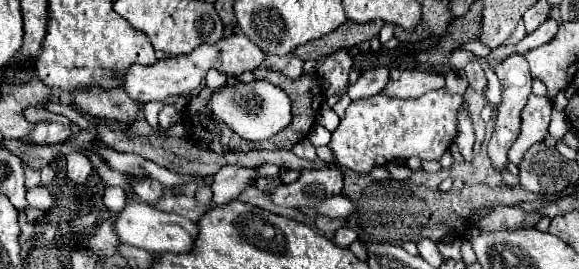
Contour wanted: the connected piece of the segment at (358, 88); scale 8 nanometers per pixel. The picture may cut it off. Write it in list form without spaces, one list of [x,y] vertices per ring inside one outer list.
[[[376,68],[364,72],[356,84],[348,86],[348,96],[352,100],[362,100],[368,96],[374,96],[382,90],[382,86],[388,82],[388,68]]]

